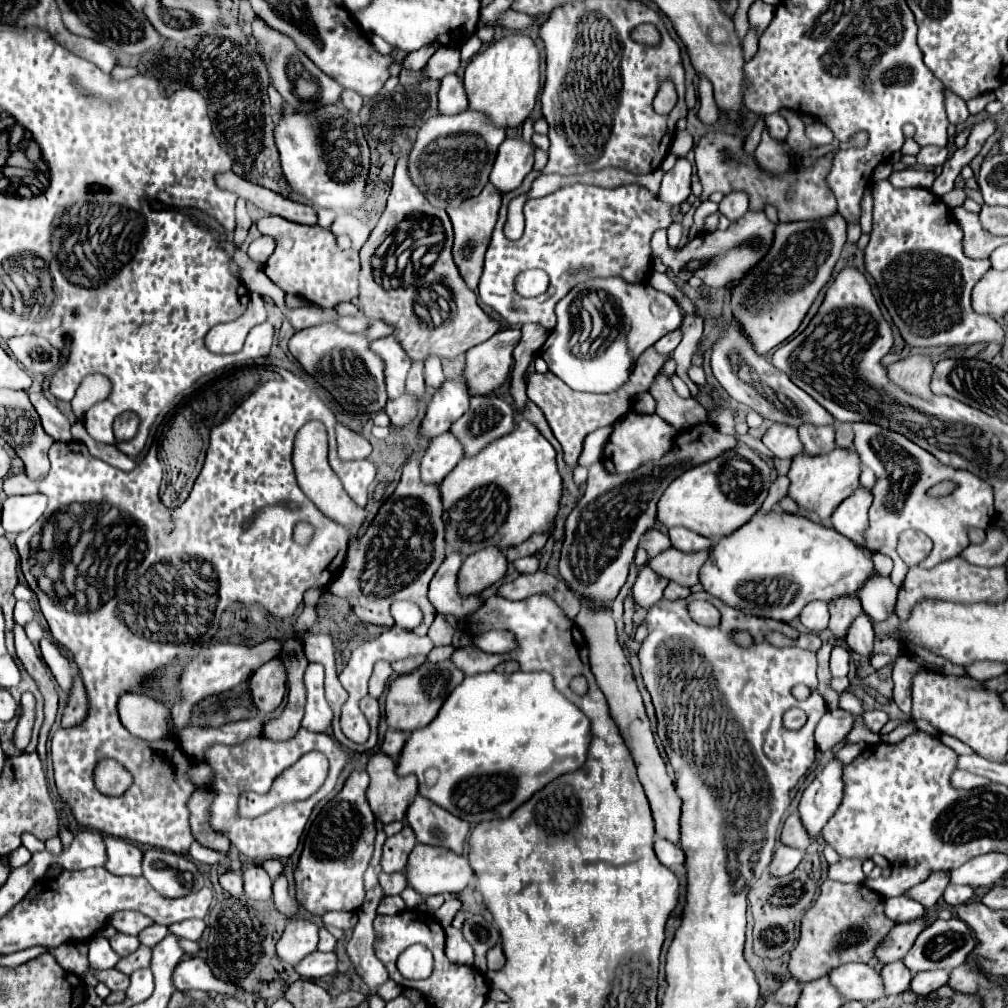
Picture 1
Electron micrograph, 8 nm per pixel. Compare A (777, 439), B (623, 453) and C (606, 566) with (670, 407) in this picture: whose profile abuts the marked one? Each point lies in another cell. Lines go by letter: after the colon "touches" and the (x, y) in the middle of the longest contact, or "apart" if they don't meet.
A: apart
B: touches (666, 421)
C: touches (693, 425)

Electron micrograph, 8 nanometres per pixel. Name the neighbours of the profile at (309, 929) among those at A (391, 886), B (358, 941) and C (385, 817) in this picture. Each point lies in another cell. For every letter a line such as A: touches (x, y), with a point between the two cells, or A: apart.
A: apart
B: apart
C: apart

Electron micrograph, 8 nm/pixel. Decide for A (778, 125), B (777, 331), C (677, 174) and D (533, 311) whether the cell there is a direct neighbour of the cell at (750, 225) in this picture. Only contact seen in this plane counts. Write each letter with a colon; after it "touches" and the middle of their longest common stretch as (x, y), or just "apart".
A: apart
B: touches (758, 261)
C: apart
D: touches (651, 238)

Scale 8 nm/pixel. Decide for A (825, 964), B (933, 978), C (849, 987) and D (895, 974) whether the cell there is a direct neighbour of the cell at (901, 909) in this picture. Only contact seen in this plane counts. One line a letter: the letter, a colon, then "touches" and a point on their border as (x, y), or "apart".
A: touches (883, 912)
B: apart
C: apart
D: apart

